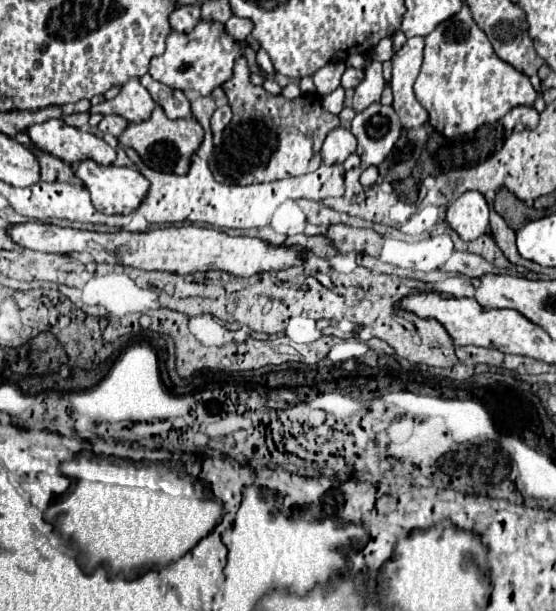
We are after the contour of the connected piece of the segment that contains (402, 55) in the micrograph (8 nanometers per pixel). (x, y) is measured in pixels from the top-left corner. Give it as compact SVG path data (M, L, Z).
M411 37L407 43L393 55L393 109L403 127L413 129L427 123L427 111L417 103L413 93L413 83L419 75L423 61L425 41L421 37Z

